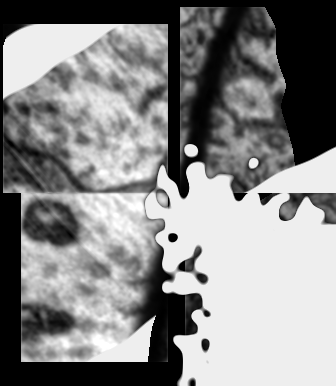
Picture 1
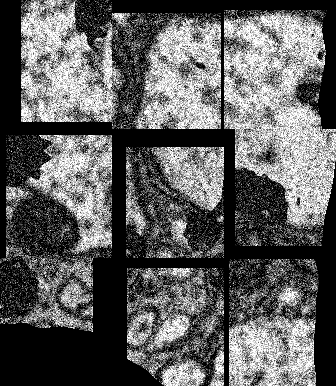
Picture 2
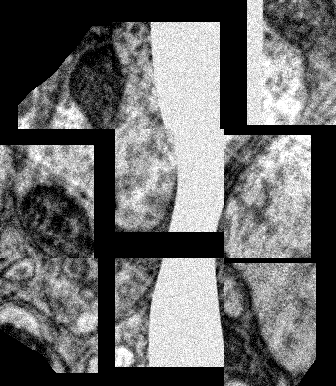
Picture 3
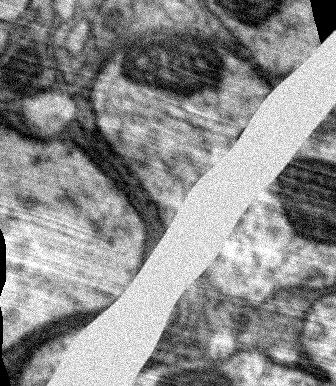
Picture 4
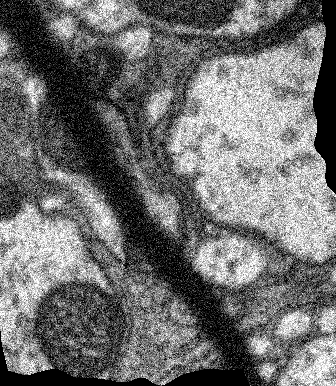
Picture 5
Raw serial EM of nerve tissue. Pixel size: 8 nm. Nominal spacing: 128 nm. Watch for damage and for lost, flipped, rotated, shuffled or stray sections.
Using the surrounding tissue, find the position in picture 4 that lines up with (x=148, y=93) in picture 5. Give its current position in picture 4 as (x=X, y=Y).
(x=193, y=301)

